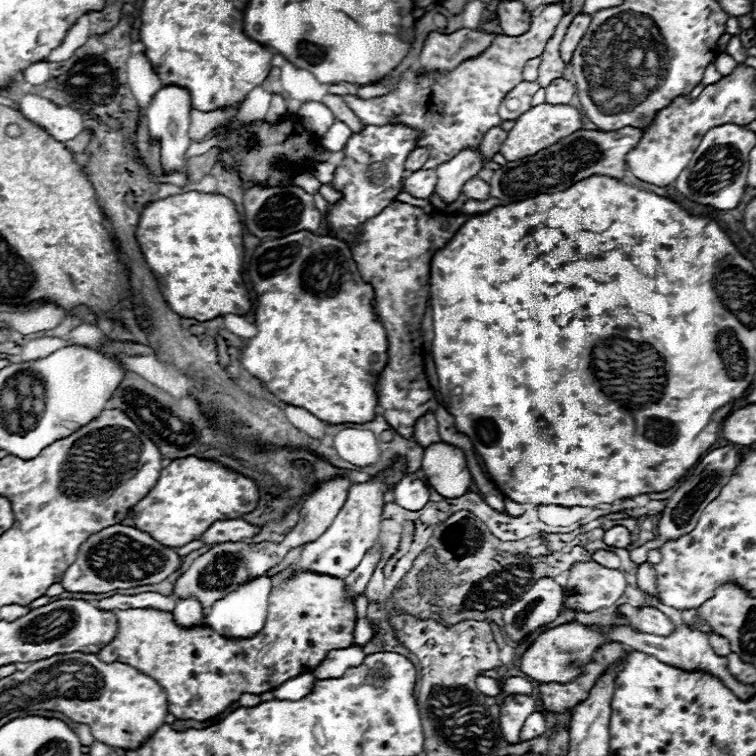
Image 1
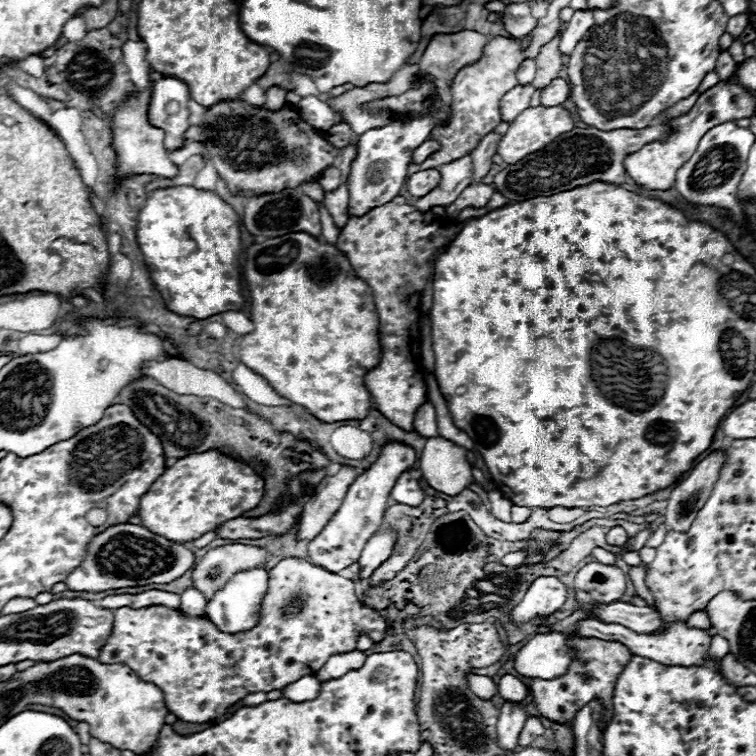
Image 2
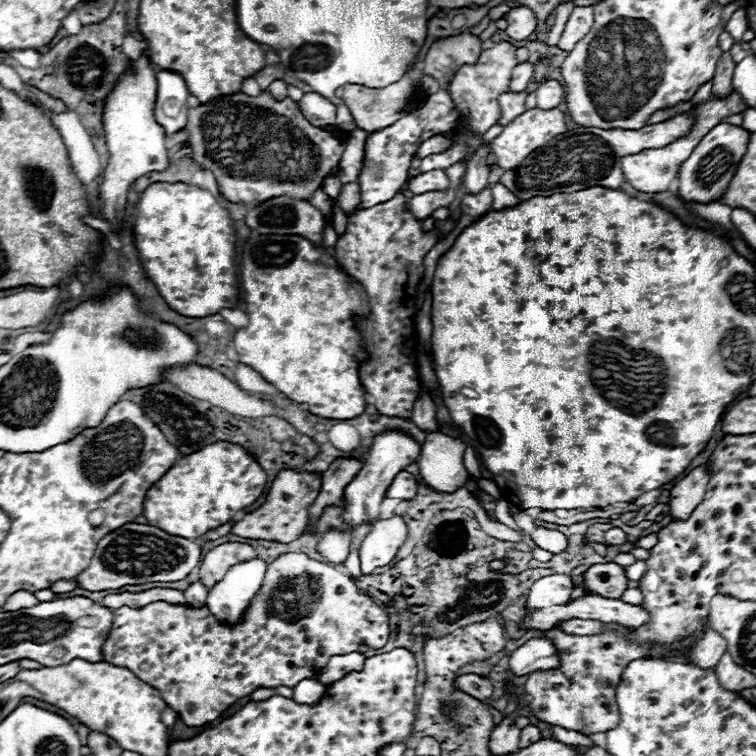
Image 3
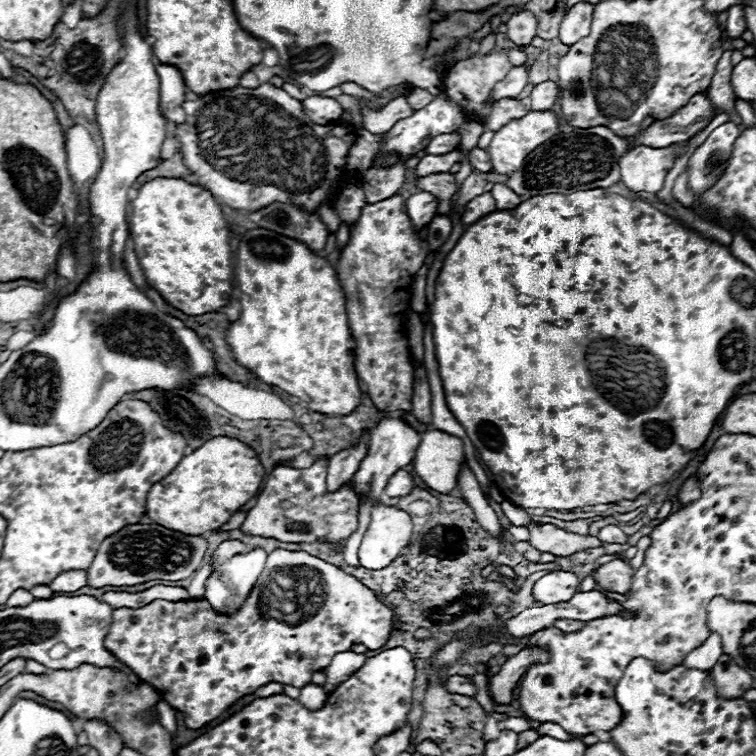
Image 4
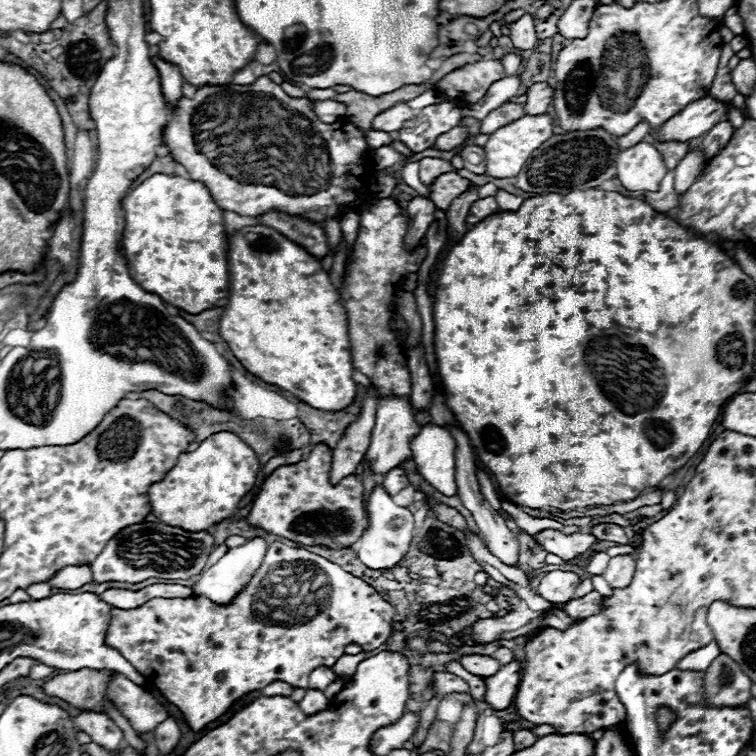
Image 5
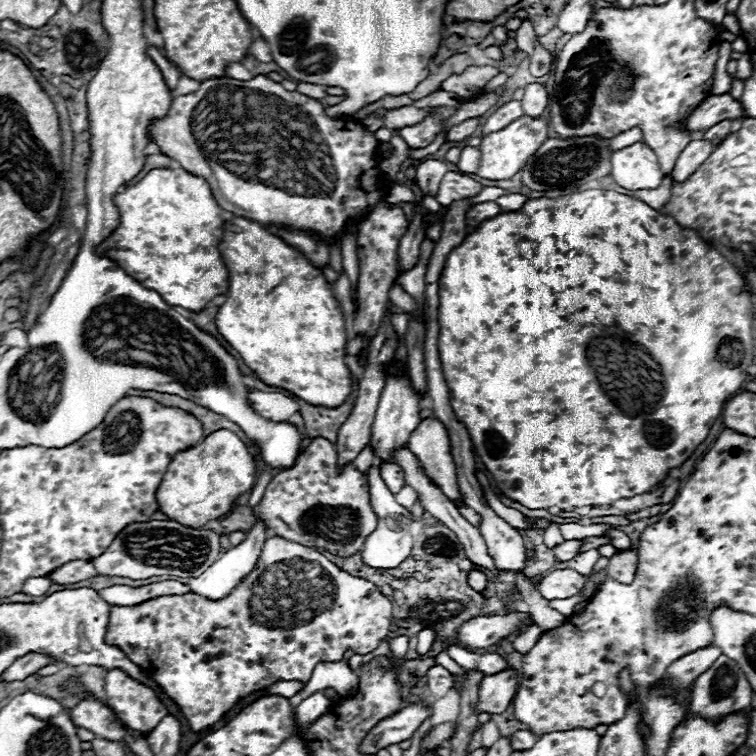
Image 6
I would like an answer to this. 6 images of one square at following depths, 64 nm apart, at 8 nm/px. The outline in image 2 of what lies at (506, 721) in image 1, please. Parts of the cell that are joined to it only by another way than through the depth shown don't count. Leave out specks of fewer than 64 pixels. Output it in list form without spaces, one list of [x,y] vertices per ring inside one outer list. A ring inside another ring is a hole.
[[[506,702],[500,708],[496,734],[498,734],[498,746],[502,750],[516,750],[518,748],[518,736],[522,732],[524,722],[526,722],[526,712],[524,712],[522,704]]]

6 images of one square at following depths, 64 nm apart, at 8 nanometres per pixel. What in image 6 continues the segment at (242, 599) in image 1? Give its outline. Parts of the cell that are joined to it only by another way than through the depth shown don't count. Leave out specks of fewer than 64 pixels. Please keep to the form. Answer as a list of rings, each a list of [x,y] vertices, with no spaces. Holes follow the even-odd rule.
[[[256,520],[254,528],[248,530],[248,538],[240,546],[228,550],[202,576],[188,580],[190,592],[212,600],[228,596],[230,590],[254,568],[264,540],[266,540],[266,526],[262,520]]]

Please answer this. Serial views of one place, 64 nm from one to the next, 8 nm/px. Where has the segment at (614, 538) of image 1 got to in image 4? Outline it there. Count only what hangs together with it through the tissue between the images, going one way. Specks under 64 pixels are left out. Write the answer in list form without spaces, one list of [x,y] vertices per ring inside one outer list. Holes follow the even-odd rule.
[[[610,524],[610,526],[604,526],[604,528],[598,530],[598,540],[608,542],[608,544],[614,544],[614,542],[616,544],[624,544],[626,542],[626,534],[618,526]]]

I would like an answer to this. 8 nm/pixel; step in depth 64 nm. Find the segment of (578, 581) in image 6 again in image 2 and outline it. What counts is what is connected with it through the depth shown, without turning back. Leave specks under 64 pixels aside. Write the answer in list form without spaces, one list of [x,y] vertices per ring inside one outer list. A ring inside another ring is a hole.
[[[540,576],[532,582],[530,590],[522,598],[522,602],[512,610],[512,618],[516,624],[528,622],[530,618],[550,616],[562,608],[568,596],[568,586],[556,576]],[[522,610],[528,618],[522,618]]]

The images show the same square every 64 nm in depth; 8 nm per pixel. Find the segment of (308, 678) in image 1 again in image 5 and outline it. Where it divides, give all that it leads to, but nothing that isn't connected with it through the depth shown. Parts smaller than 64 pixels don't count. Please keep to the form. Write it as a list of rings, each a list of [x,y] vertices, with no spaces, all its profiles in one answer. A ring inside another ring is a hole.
[[[308,690],[306,696],[298,702],[298,706],[304,714],[318,714],[328,708],[328,698],[322,690]]]

